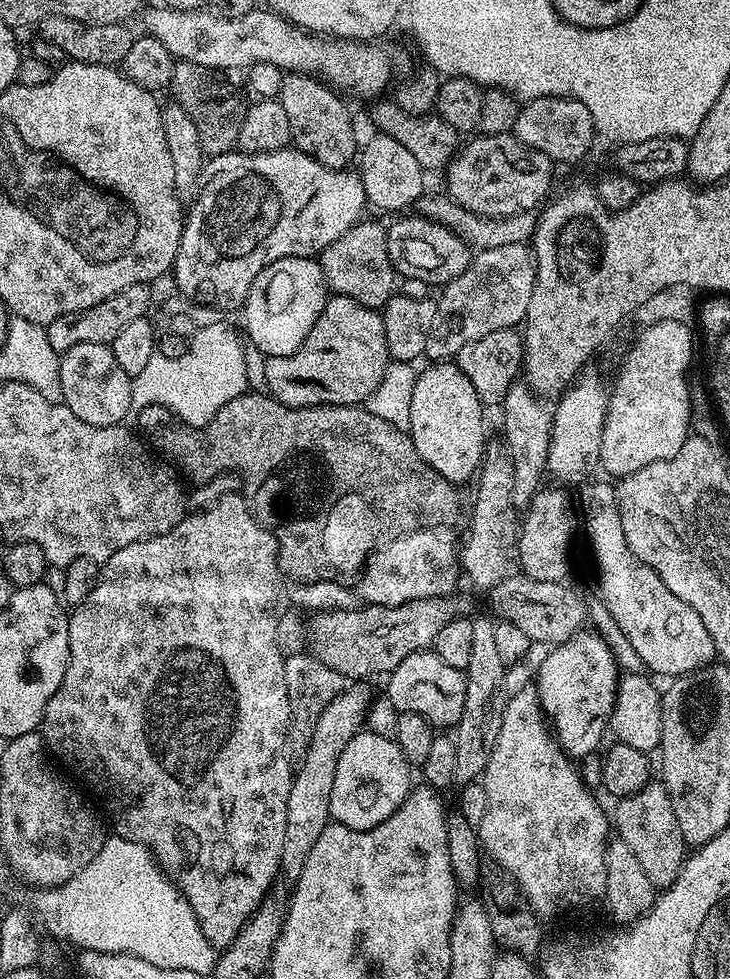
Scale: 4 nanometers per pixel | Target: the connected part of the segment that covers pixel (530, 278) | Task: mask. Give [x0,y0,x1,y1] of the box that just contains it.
[424,245,536,362]

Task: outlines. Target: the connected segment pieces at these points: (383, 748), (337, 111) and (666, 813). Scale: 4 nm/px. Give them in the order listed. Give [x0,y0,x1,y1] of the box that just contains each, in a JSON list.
[[330,730,414,822],[279,72,357,169],[611,782,686,888]]

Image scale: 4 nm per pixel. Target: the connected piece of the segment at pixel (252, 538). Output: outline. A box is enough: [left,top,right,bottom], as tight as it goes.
[38,494,294,950]

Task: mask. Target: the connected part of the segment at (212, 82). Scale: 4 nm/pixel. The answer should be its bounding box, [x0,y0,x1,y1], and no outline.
[170,62,244,157]

